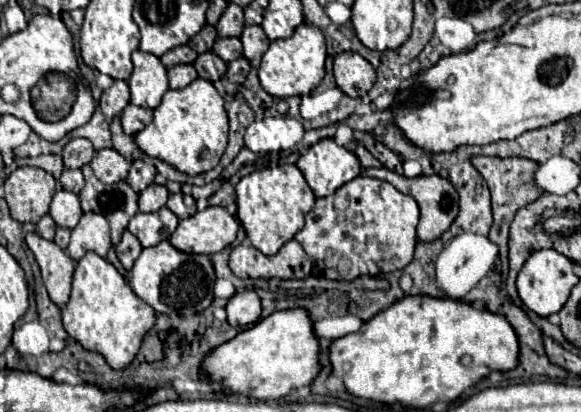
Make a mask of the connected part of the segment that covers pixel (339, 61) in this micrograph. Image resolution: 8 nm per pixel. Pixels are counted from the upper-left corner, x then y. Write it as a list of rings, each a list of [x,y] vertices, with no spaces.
[[[342,52],[334,58],[334,76],[338,88],[352,98],[366,96],[376,80],[374,66],[356,52]]]

